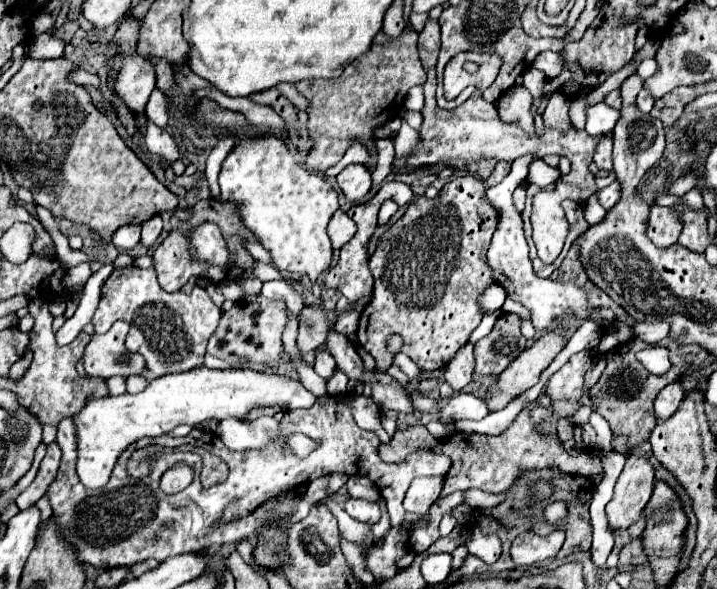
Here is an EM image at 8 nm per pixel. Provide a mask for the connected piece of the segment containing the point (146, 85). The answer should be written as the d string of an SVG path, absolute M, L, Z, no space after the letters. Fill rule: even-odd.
M129 53L123 59L121 69L115 75L115 95L135 113L143 113L145 103L155 89L155 69L147 59L137 53Z

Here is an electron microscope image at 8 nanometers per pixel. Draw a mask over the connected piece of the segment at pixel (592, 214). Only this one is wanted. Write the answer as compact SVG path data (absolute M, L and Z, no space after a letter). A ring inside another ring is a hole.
M593 195L593 197L589 197L589 199L585 201L583 210L584 217L587 219L589 225L597 225L607 213L605 209L597 203L597 195Z

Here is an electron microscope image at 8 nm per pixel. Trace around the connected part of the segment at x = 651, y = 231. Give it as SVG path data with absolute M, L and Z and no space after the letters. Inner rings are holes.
M653 205L647 223L647 235L657 247L669 247L677 243L681 233L681 221L669 207Z

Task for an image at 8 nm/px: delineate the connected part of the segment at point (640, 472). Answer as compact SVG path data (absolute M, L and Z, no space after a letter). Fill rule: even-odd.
M629 455L625 467L615 483L613 499L607 503L609 525L619 531L627 529L641 515L641 509L647 505L653 491L655 475L653 467L645 457Z

